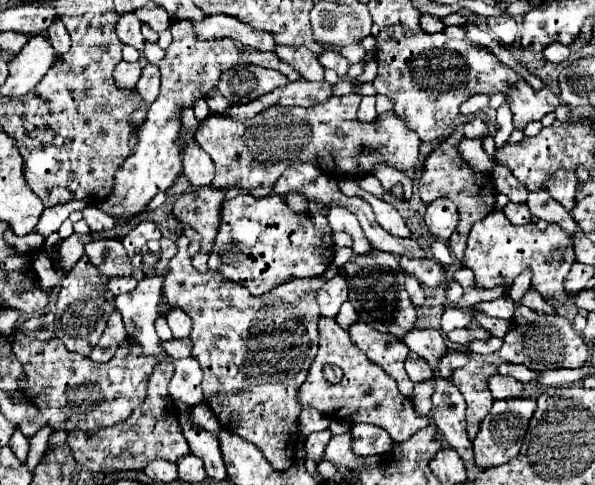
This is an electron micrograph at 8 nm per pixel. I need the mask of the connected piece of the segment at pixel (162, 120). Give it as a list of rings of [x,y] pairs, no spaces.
[[[175,21],[170,27],[173,33],[173,41],[165,51],[165,59],[161,59],[161,91],[157,99],[149,105],[145,121],[137,127],[137,145],[133,147],[131,155],[119,171],[115,173],[115,189],[113,193],[99,203],[99,207],[119,217],[121,221],[131,221],[137,217],[145,205],[159,193],[167,191],[177,177],[181,175],[183,165],[183,147],[179,145],[179,131],[181,131],[181,117],[179,111],[183,107],[193,107],[197,99],[207,97],[219,83],[221,75],[238,65],[238,55],[235,52],[241,45],[231,39],[219,39],[219,41],[201,41],[195,39],[193,23],[191,21]]]

